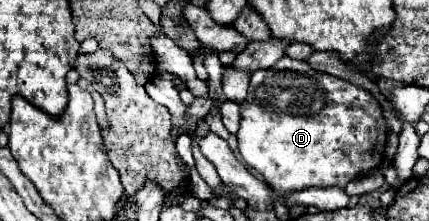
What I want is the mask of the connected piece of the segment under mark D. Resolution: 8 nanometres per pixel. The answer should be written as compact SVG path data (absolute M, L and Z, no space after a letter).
M283 56L273 68L269 70L257 70L251 74L251 82L249 82L249 90L247 90L247 98L245 102L239 104L241 108L241 128L237 132L237 140L239 140L239 152L243 156L243 160L253 168L257 170L265 182L281 196L285 194L291 194L291 192L301 192L301 190L307 190L307 188L329 188L329 186L339 186L339 188L345 188L351 180L355 180L357 176L377 168L383 160L383 148L385 148L385 142L387 142L387 128L385 128L385 122L383 120L375 120L377 116L381 116L381 108L377 104L377 100L363 88L359 86L353 86L341 78L335 78L331 74L325 74L325 72L319 72L319 70L313 70L307 62L301 62L301 60L291 60L287 56Z

